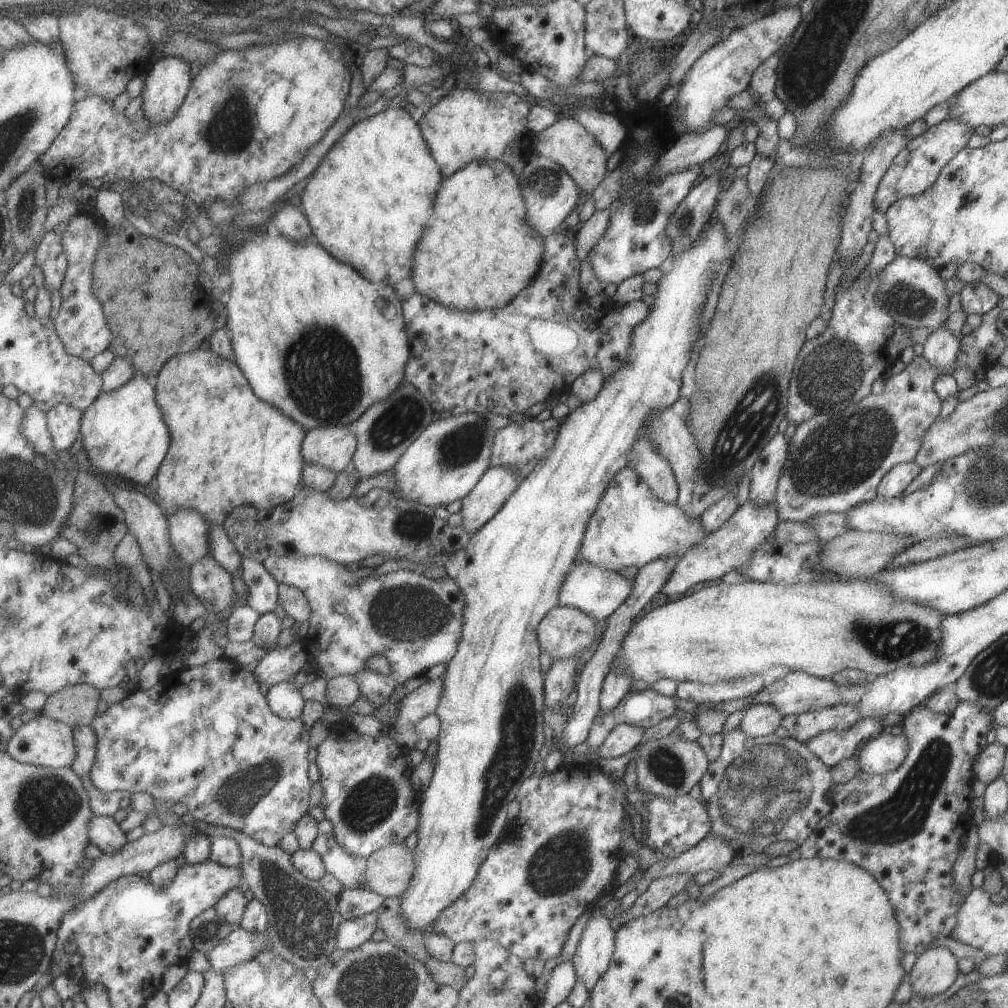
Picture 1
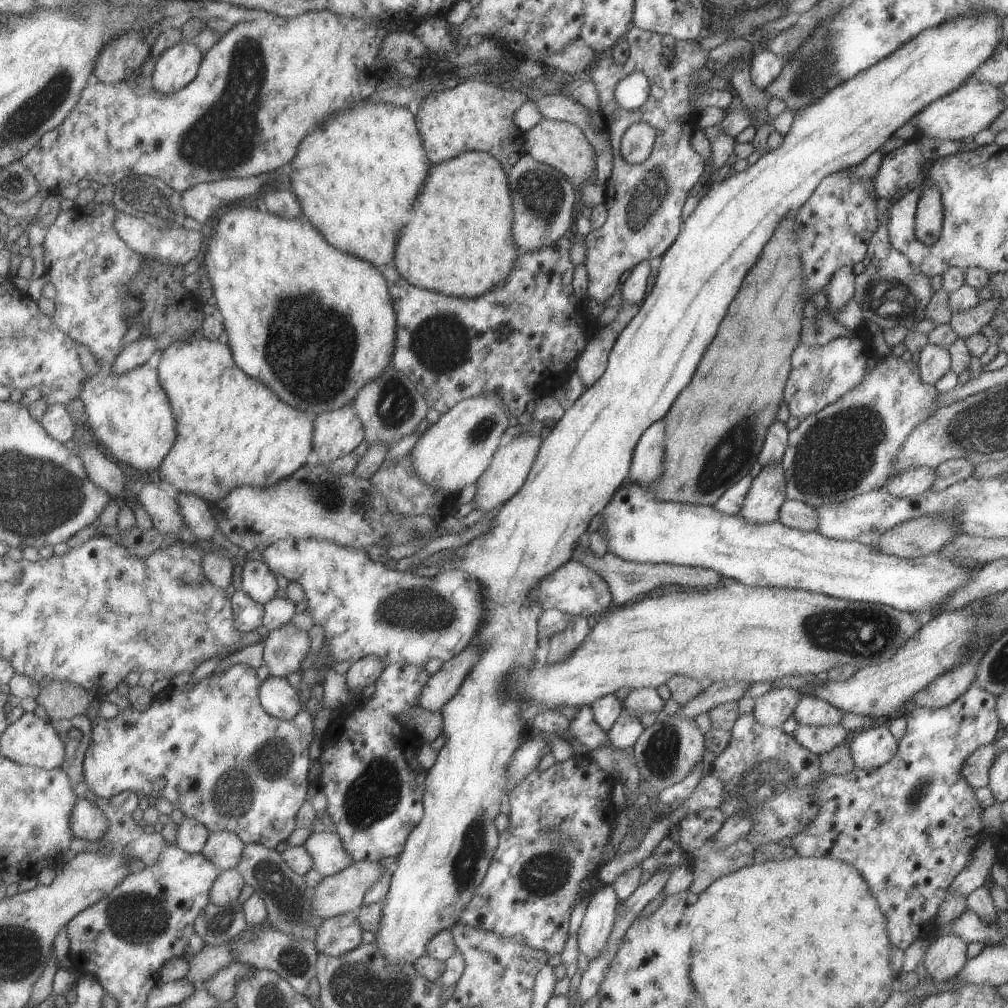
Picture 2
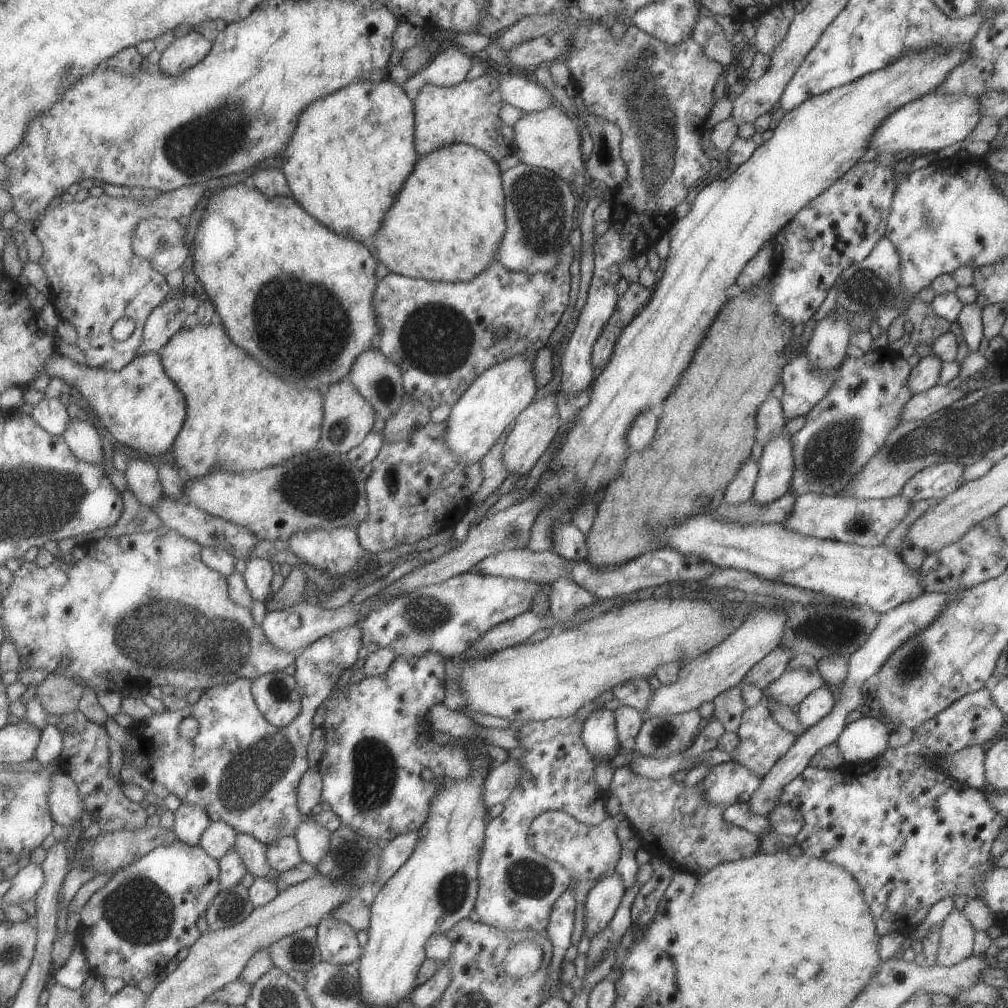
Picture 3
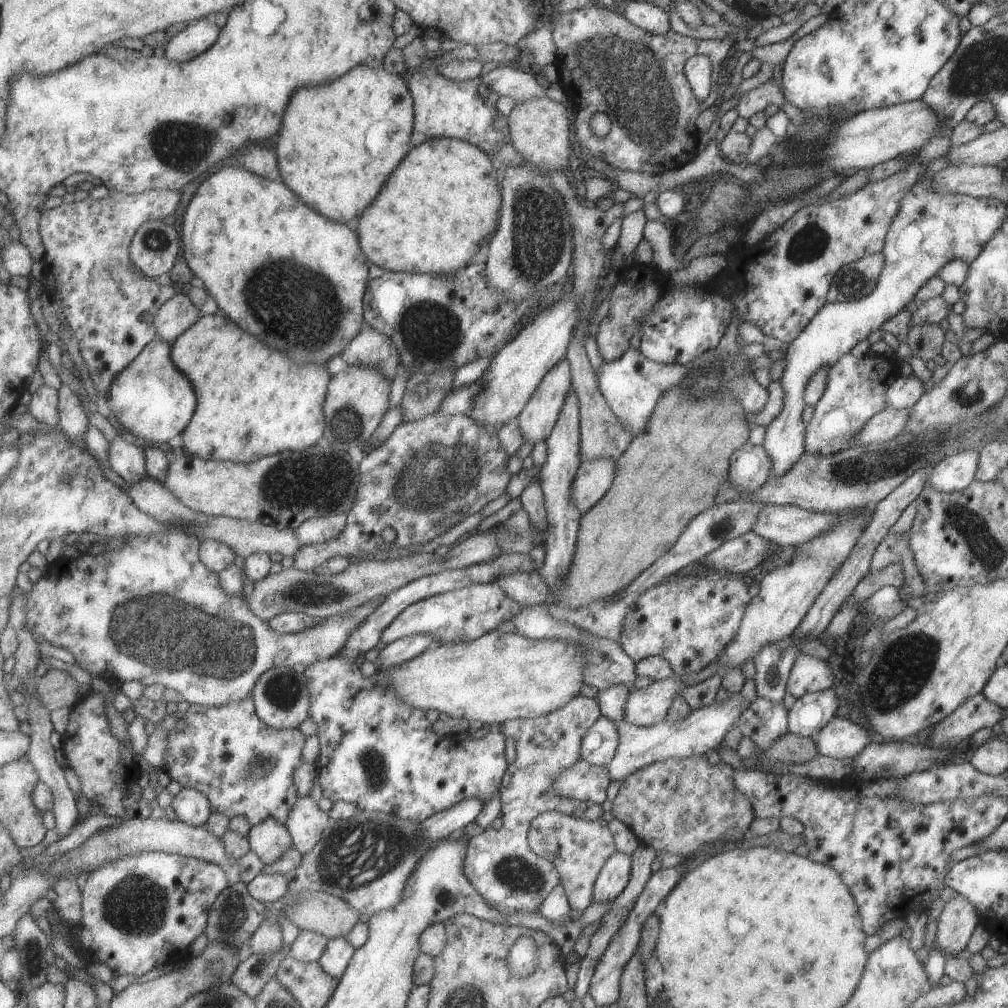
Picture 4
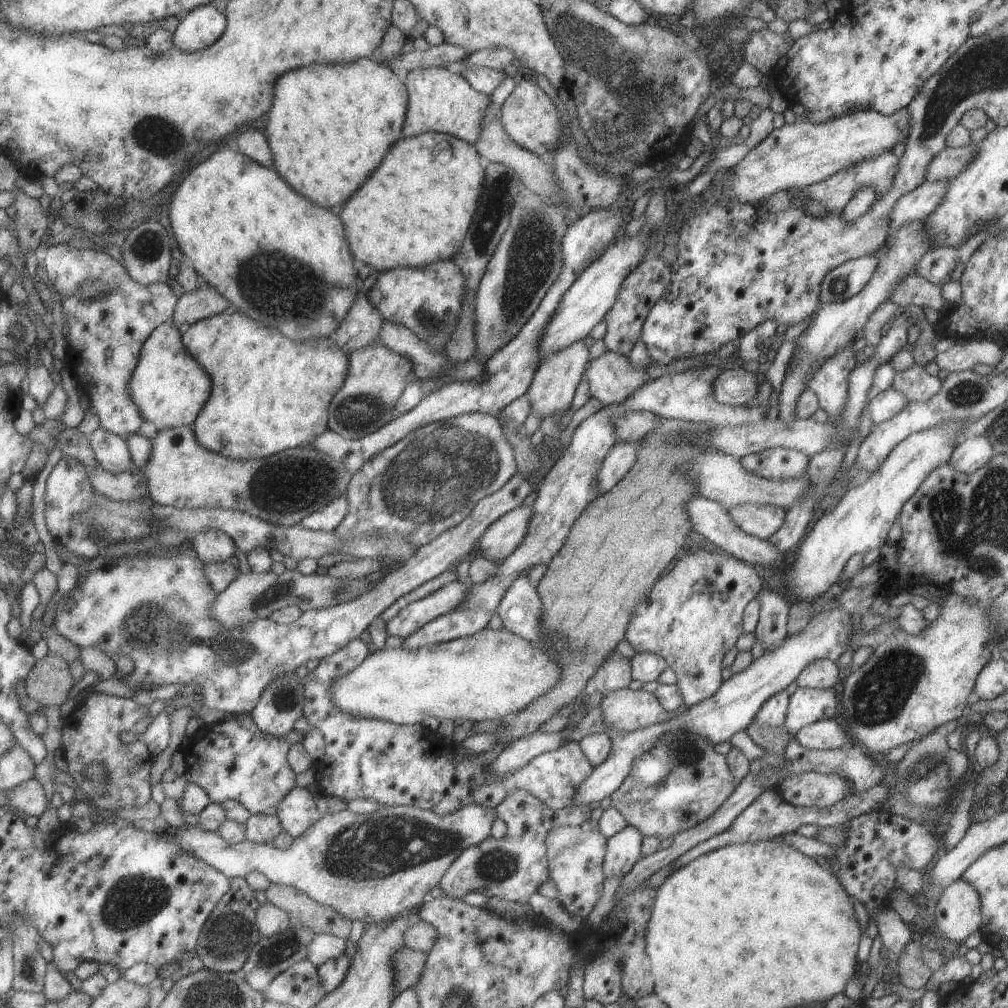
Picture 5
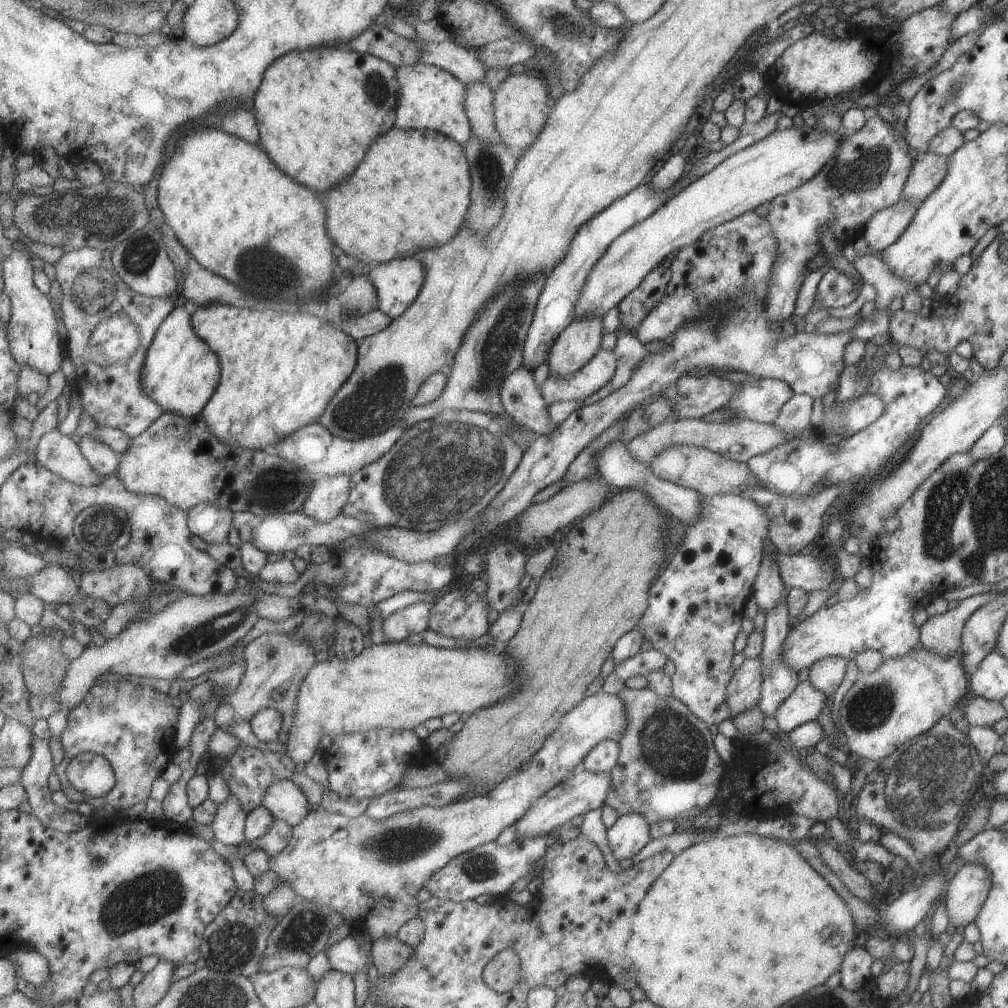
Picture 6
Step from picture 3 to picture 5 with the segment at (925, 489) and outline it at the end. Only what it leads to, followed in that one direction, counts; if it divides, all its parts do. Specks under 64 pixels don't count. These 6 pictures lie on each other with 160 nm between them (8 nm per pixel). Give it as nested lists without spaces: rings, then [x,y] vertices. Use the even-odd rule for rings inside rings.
[[[969,436],[953,448],[948,462],[953,468],[957,468],[957,472],[969,474],[981,468],[991,458],[991,454],[989,440],[985,440],[983,436]]]

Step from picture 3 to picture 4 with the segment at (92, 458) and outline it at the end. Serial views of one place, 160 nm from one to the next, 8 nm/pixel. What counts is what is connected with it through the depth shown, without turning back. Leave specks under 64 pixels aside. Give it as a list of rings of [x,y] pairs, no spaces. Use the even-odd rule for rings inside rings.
[[[63,384],[63,388],[59,388],[59,399],[60,426],[65,435],[73,440],[86,442],[85,436],[91,428],[91,422],[85,408],[81,406],[78,394],[67,384]]]

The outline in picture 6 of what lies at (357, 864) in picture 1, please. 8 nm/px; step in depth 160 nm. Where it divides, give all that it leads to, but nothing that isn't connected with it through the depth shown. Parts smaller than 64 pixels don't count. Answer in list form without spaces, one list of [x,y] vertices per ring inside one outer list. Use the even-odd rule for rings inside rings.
[[[279,780],[269,786],[263,805],[280,820],[289,822],[293,827],[300,824],[314,809],[303,796],[303,790],[291,780]]]

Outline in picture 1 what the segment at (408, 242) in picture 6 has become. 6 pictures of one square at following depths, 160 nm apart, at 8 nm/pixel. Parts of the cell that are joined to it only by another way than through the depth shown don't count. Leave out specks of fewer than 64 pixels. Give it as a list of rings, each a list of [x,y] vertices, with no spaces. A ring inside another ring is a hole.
[[[491,159],[482,162],[473,161],[458,170],[451,178],[445,178],[445,184],[443,184],[443,188],[441,188],[441,192],[437,196],[437,206],[435,206],[433,220],[429,222],[429,226],[425,230],[425,238],[417,243],[412,279],[415,281],[419,293],[432,298],[443,306],[460,311],[496,309],[507,305],[522,288],[525,288],[536,277],[543,263],[543,252],[543,238],[539,237],[528,223],[527,207],[524,205],[524,193],[514,172],[505,163],[499,161]]]

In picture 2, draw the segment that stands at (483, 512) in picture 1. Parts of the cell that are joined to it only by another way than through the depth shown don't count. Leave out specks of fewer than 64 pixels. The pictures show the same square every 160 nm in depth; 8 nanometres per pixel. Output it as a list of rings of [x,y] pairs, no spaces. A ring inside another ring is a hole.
[[[520,433],[508,439],[505,446],[501,446],[493,453],[492,462],[489,468],[482,474],[476,482],[476,494],[473,498],[475,509],[484,511],[485,514],[493,510],[495,506],[503,504],[511,497],[515,496],[522,488],[531,468],[536,454],[542,444],[543,436],[537,437],[529,433]]]

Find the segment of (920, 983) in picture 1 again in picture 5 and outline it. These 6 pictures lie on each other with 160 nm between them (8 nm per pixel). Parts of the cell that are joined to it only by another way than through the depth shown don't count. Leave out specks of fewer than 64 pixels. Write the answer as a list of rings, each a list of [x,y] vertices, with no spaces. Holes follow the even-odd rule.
[[[963,878],[943,889],[936,901],[933,921],[948,948],[964,942],[969,934],[979,929],[982,920],[980,904],[975,888]]]

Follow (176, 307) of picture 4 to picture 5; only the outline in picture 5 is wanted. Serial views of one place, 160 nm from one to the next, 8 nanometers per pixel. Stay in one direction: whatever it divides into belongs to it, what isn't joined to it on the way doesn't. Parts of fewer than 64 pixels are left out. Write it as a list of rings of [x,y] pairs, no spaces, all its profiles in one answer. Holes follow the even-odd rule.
[[[205,283],[205,285],[205,288],[199,288],[197,292],[185,292],[180,297],[172,319],[177,322],[177,326],[186,329],[199,320],[225,313],[232,305],[231,300],[225,298],[221,292],[217,292],[213,284]]]

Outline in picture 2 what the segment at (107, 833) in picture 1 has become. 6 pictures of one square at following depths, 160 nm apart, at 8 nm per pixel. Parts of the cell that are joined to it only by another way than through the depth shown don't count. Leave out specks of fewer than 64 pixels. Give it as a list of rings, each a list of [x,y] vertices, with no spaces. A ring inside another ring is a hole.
[[[78,798],[72,818],[75,837],[101,841],[110,829],[110,822],[103,809],[90,800]]]

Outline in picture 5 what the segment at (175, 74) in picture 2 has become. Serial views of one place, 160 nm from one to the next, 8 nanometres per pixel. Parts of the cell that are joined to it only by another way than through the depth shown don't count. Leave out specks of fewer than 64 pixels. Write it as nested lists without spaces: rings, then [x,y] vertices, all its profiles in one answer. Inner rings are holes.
[[[211,3],[199,6],[182,18],[179,29],[173,34],[174,46],[185,51],[203,51],[220,40],[228,26],[229,20],[225,11],[219,10],[217,6],[213,6]]]

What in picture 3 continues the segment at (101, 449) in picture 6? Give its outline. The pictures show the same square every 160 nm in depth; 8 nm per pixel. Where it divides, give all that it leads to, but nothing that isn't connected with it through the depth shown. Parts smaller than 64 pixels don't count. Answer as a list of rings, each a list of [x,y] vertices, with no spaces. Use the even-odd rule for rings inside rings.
[[[135,458],[129,460],[125,474],[130,484],[130,490],[148,507],[155,509],[165,498],[160,470],[149,460]]]

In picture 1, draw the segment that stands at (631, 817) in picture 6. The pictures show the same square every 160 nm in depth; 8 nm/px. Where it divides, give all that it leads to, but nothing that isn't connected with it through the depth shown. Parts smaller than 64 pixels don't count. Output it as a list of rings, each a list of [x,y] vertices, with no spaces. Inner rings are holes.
[[[607,916],[591,917],[585,923],[580,941],[572,954],[576,980],[583,983],[587,992],[606,971],[613,949],[614,930]]]

